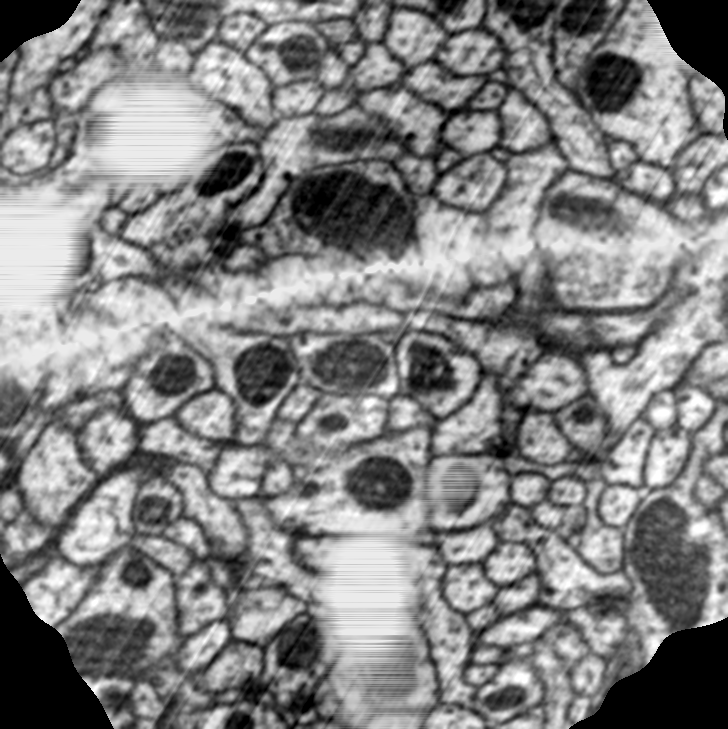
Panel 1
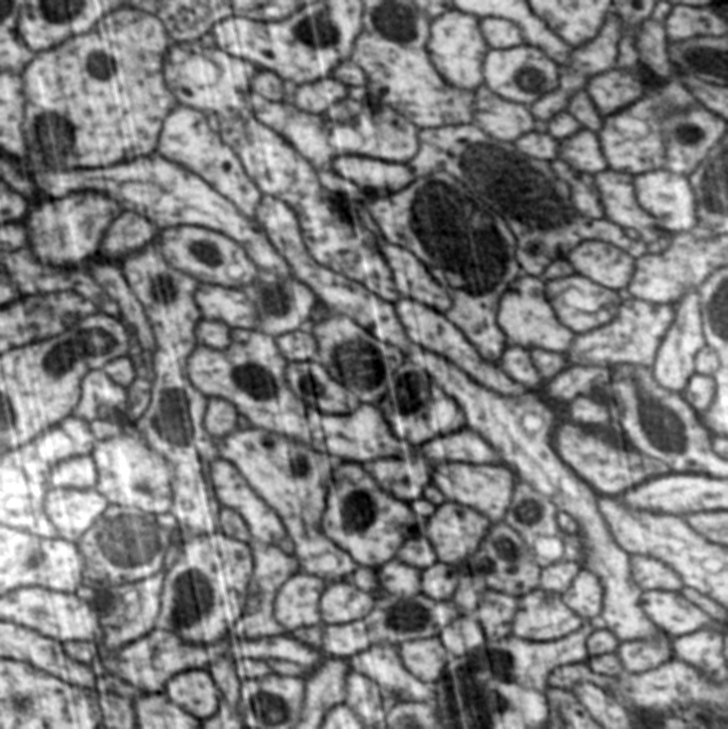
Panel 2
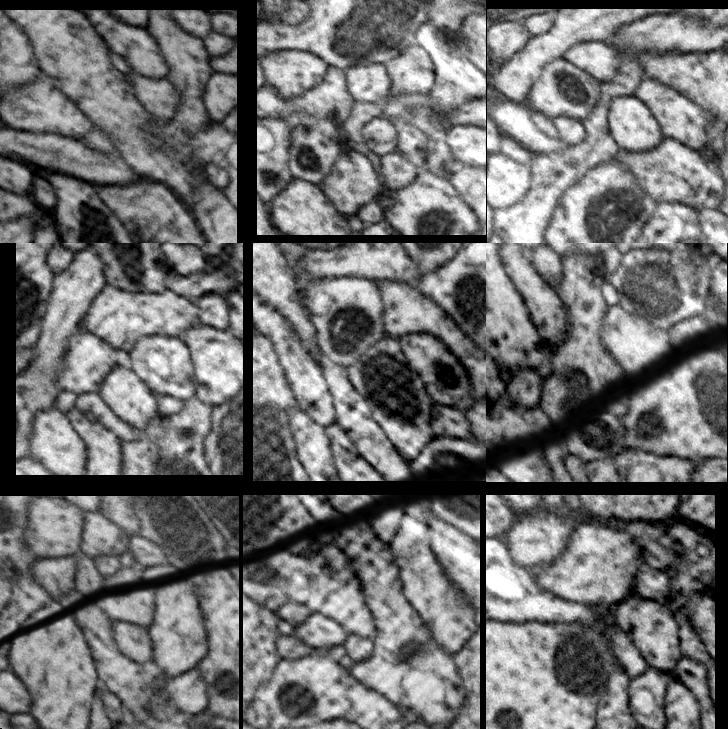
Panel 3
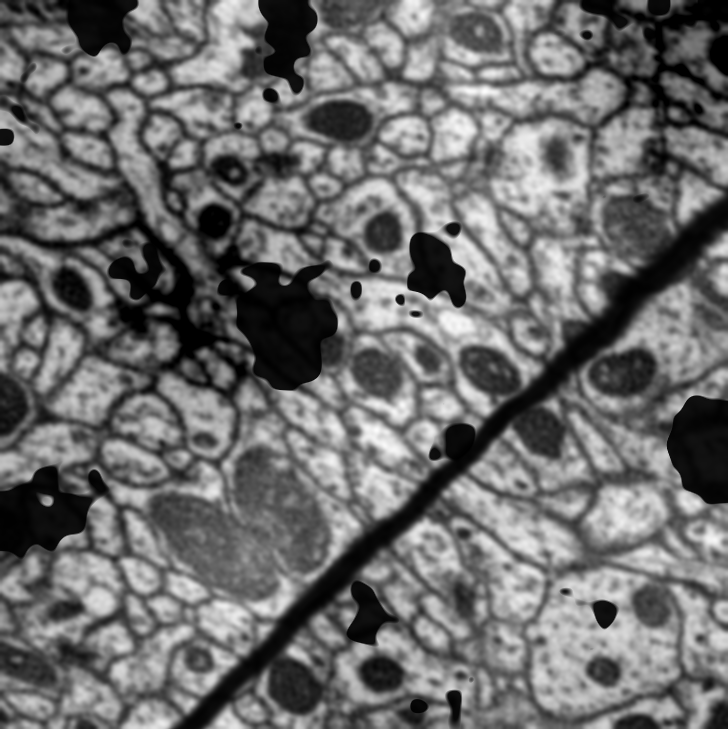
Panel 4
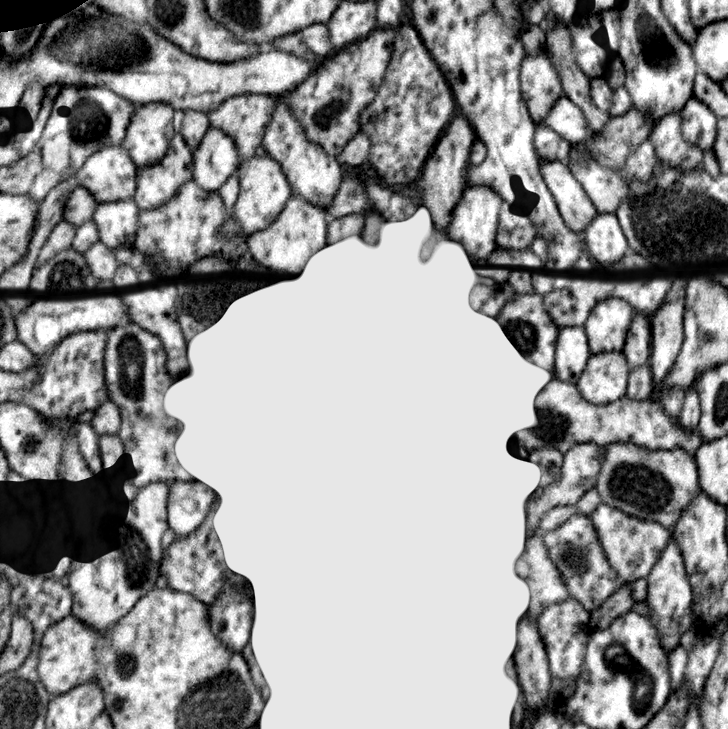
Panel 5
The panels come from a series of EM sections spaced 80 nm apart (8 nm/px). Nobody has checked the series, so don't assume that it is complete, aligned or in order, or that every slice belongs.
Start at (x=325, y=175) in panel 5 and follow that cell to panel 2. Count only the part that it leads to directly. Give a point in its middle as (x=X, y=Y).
(x=633, y=338)

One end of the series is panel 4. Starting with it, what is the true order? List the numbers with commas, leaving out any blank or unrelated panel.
4, 2, 3, 1, 5

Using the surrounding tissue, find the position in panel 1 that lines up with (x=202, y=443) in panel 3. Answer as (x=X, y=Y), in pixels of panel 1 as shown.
(x=397, y=170)

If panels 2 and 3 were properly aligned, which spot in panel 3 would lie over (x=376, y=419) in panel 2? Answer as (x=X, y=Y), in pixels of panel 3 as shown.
(x=385, y=316)

